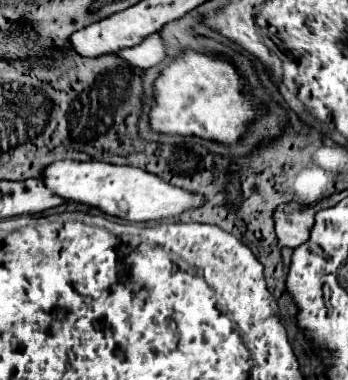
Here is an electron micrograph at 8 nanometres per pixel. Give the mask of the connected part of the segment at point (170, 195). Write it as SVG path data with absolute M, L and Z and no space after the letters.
M54 161L44 167L42 183L64 201L96 207L106 215L114 215L126 221L158 221L162 217L180 215L182 211L200 207L204 203L200 195L174 187L158 175L146 173L138 167L120 167L102 161Z

